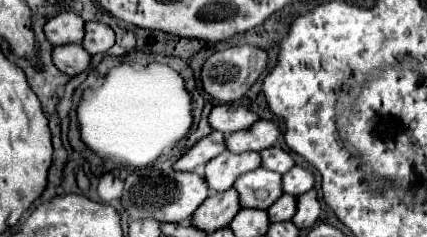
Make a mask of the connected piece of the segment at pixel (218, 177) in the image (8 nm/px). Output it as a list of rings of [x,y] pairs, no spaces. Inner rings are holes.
[[[229,151],[217,155],[205,165],[205,181],[211,191],[225,191],[229,189],[235,179],[247,171],[253,171],[261,165],[261,155],[259,153],[239,153],[233,155]]]

